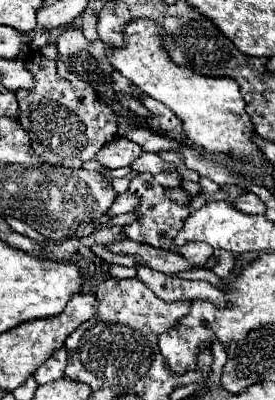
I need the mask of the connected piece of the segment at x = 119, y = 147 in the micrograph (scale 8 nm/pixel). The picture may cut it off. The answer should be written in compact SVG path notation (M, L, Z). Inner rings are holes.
M119 137L117 141L113 141L109 147L103 147L95 157L97 161L101 161L105 167L109 169L117 169L117 167L125 167L125 165L131 165L133 159L137 159L139 155L143 153L143 147L125 139L125 137Z

